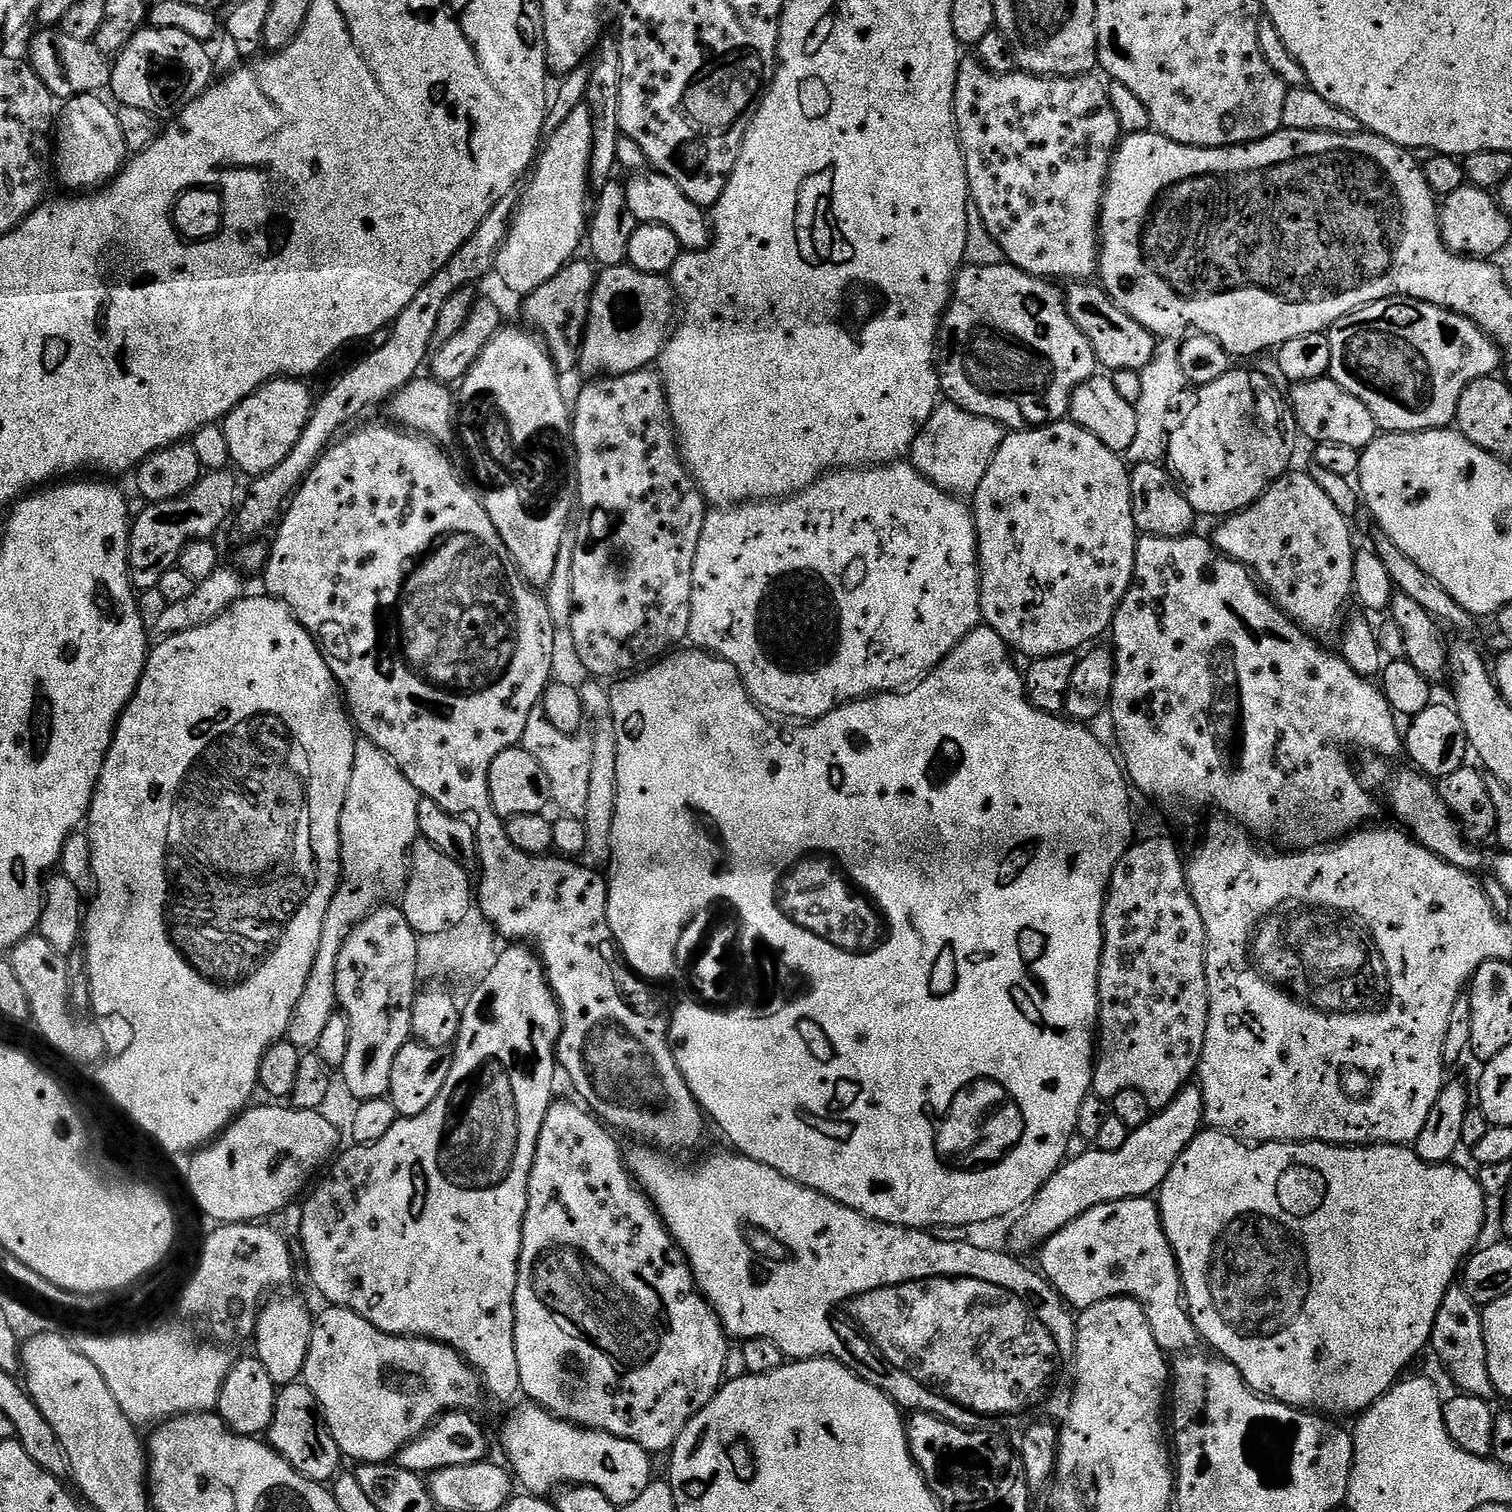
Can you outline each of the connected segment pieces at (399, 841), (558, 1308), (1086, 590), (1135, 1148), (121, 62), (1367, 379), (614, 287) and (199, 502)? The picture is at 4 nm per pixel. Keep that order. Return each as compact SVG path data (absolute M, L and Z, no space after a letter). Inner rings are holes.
M368 740L357 743L354 770L340 819L340 885L326 910L316 962L288 1028L287 1043L295 1048L315 1049L322 1030L330 1018L337 1015L336 967L344 939L372 909L387 905L395 892L396 895L403 893L408 883L412 845L420 836L418 806L421 799L420 791L405 781L396 763L377 744Z
M553 1102L548 1107L542 1130L538 1134L538 1146L528 1179L528 1205L524 1215L518 1282L514 1294L514 1350L518 1358L520 1387L523 1395L528 1395L532 1399L529 1401L533 1405L543 1408L557 1420L629 1440L645 1448L649 1454L667 1453L676 1445L676 1439L682 1434L685 1426L716 1397L716 1393L725 1383L724 1367L728 1364L730 1337L720 1325L716 1311L701 1296L696 1281L692 1279L688 1261L684 1259L683 1252L676 1247L668 1228L661 1222L656 1207L632 1179L625 1153L620 1153L620 1148L616 1145L617 1137L591 1112L579 1103L576 1104ZM567 1360L577 1360L580 1363L580 1368L584 1371L580 1380L575 1380L571 1370L564 1365Z
M1052 422L1047 426L1032 426L1027 430L1016 430L1013 436L1005 435L1001 439L1000 444L996 448L996 452L992 455L991 462L988 463L986 474L982 478L982 482L977 486L974 495L970 500L970 511L976 522L976 542L978 545L978 567L980 570L980 614L983 623L989 628L993 628L998 634L998 638L1002 638L1004 643L1008 645L1009 649L1021 652L1027 658L1039 658L1042 656L1062 656L1065 654L1075 653L1075 648L1080 648L1083 644L1088 644L1091 640L1096 640L1100 635L1107 633L1112 627L1112 619L1116 617L1116 607L1124 601L1125 594L1128 593L1132 586L1133 579L1136 574L1136 541L1138 533L1136 530L1136 523L1134 522L1134 514L1132 513L1132 477L1129 469L1124 469L1124 464L1119 455L1111 452L1103 442L1098 438L1094 438L1094 434L1090 434L1086 429L1080 428L1077 424L1071 422Z
M1186 1086L1163 1106L1165 1108L1157 1116L1156 1113L1149 1115L1140 1128L1129 1131L1128 1141L1122 1150L1089 1150L1082 1154L1082 1158L1061 1164L1060 1169L1049 1178L1021 1215L1018 1236L1028 1244L1039 1246L1059 1228L1066 1227L1082 1214L1094 1210L1094 1206L1151 1197L1159 1189L1174 1162L1184 1153L1185 1146L1201 1131L1204 1093L1199 1087Z
M145 26L138 34L134 34L134 38L130 38L127 46L115 57L110 68L110 92L121 100L119 103L123 107L146 110L146 114L156 117L161 122L171 121L213 83L214 56L204 48L207 48L205 41L190 38L190 34L182 34L182 30Z
M1407 298L1379 300L1351 312L1326 333L1332 347L1330 379L1358 398L1376 419L1377 429L1390 432L1425 432L1427 428L1447 428L1455 421L1458 398L1470 382L1492 376L1501 367L1502 353L1490 337L1471 320L1446 308L1421 304Z
M621 266L619 268L605 268L596 277L596 285L592 288L592 302L590 304L590 314L588 315L588 325L584 328L584 339L580 345L578 353L579 371L585 372L585 377L596 378L601 374L604 376L625 376L631 372L639 372L655 365L660 359L660 354L668 343L668 337L674 328L674 321L678 316L678 301L676 293L673 292L671 283L664 276L647 276L630 266Z
M225 470L222 472L209 472L207 474L201 475L200 480L197 482L196 487L192 488L191 491L186 493L184 496L179 496L179 498L171 500L170 502L162 502L161 504L148 504L145 507L145 512L141 514L140 517L135 517L132 520L132 533L128 536L128 569L132 575L133 585L137 589L147 590L149 588L159 588L162 578L171 568L177 567L180 563L180 555L188 549L188 545L192 543L193 540L212 540L215 537L215 532L223 526L224 523L229 523L230 517L237 511L238 508L238 496L236 500L236 480L231 476L231 471Z

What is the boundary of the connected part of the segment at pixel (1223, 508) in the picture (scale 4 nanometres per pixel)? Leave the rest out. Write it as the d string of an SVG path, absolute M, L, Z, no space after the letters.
M1230 370L1226 374L1222 374L1222 378L1203 385L1203 387L1197 391L1200 393L1196 396L1196 405L1189 410L1188 417L1186 417L1176 429L1172 428L1168 437L1167 463L1170 465L1171 471L1174 473L1175 479L1178 481L1184 496L1190 502L1193 513L1199 515L1201 512L1204 516L1223 518L1225 516L1231 516L1234 512L1241 512L1243 508L1248 508L1252 505L1274 481L1279 480L1281 476L1289 471L1288 459L1291 458L1292 452L1288 449L1288 440L1284 437L1283 426L1280 425L1280 396L1276 393L1276 388L1272 385L1271 378L1263 376L1260 372L1236 371L1237 370Z

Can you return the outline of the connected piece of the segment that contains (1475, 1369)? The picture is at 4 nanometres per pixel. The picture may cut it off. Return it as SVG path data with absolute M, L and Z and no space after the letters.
M1453 1286L1442 1298L1442 1306L1436 1311L1432 1323L1432 1338L1430 1352L1440 1359L1440 1364L1452 1375L1459 1391L1481 1398L1490 1392L1488 1372L1484 1369L1481 1357L1484 1355L1484 1321L1481 1309L1475 1300L1469 1298L1463 1287Z

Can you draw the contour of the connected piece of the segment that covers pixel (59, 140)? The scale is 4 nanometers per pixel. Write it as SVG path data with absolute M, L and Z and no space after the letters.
M96 94L73 96L63 101L54 124L54 172L68 188L100 190L112 183L130 153L119 115Z

